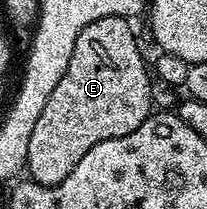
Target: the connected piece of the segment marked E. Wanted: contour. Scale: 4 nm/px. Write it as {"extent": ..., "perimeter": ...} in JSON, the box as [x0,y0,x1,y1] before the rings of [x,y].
{"extent":[25,17,154,183],"perimeter":[[[104,17],[95,19],[95,23],[87,23],[87,27],[79,31],[79,39],[75,39],[75,51],[71,51],[71,63],[67,63],[67,71],[63,71],[63,79],[59,79],[55,91],[47,95],[47,104],[43,106],[43,112],[31,131],[31,143],[27,143],[25,167],[35,183],[63,183],[63,179],[75,171],[79,159],[83,159],[83,155],[87,155],[95,143],[131,135],[131,131],[135,131],[135,127],[142,125],[154,112],[153,89],[149,86],[151,69],[147,61],[145,65],[145,57],[137,46],[137,37],[129,24],[124,17]]]}

